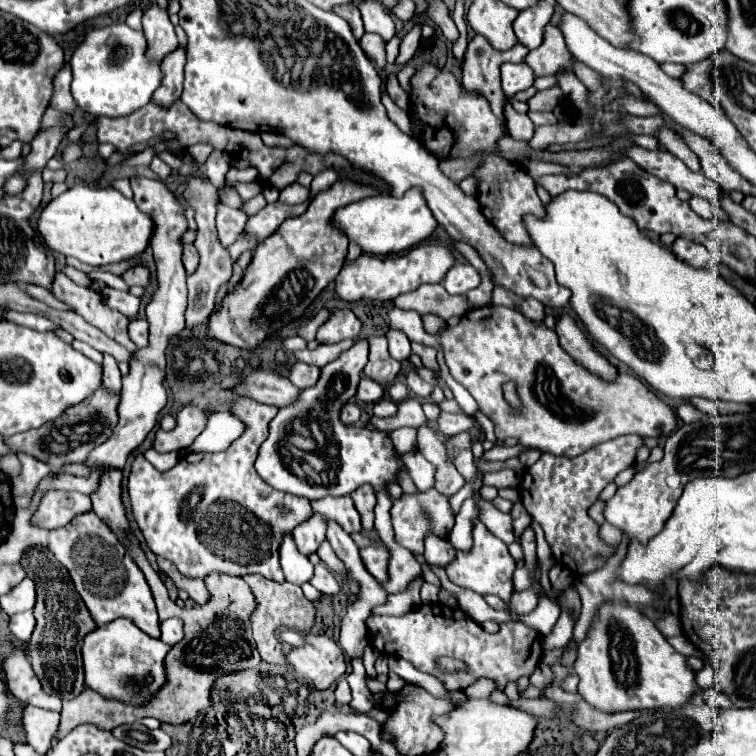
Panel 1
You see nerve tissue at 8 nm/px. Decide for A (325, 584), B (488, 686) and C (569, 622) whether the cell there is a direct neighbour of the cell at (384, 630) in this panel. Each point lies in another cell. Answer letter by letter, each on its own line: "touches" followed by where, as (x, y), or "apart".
A: apart
B: touches (484, 677)
C: touches (541, 644)

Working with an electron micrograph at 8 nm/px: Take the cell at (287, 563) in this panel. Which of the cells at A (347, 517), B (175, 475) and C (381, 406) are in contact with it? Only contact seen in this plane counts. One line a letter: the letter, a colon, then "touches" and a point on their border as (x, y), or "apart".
A: apart
B: touches (279, 555)
C: apart

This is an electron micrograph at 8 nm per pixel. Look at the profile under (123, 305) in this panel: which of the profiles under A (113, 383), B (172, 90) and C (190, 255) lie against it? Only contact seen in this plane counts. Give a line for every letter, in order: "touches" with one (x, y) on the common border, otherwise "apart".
A: apart
B: apart
C: apart

